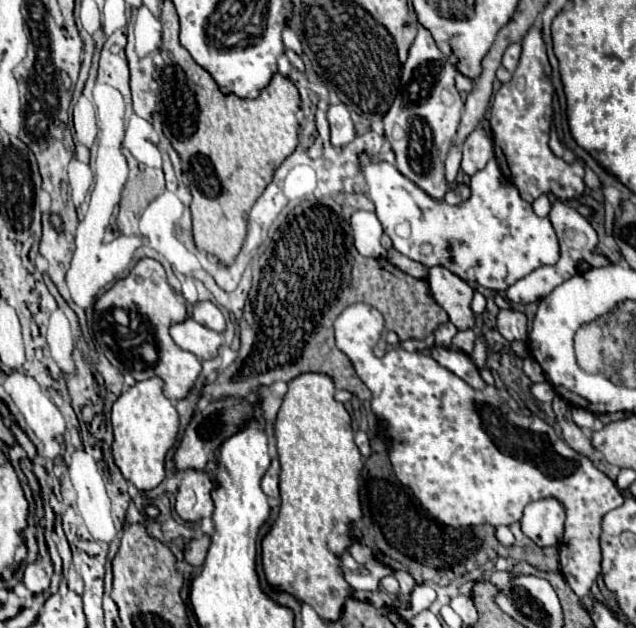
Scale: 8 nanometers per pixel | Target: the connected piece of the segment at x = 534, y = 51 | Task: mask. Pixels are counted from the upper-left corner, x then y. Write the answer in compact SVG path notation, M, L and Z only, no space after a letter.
M531 27L523 37L523 51L519 65L509 83L503 83L495 93L491 109L491 129L495 157L503 175L517 187L521 199L533 203L541 195L553 193L555 199L579 199L585 191L585 167L581 161L567 163L549 149L549 121L551 121L553 85L551 65L545 53L541 33Z

